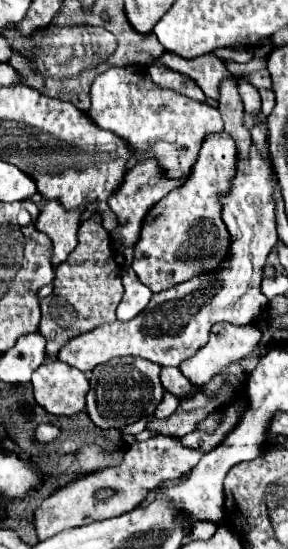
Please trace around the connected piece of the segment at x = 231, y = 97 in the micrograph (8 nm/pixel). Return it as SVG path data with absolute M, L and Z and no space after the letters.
M222 79L222 87L220 87L220 97L218 97L218 111L222 115L224 121L224 129L234 137L238 153L246 155L250 149L250 131L242 125L242 99L238 95L236 89L236 81L234 79Z

